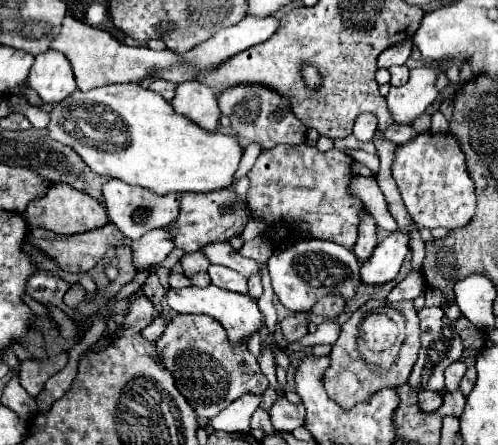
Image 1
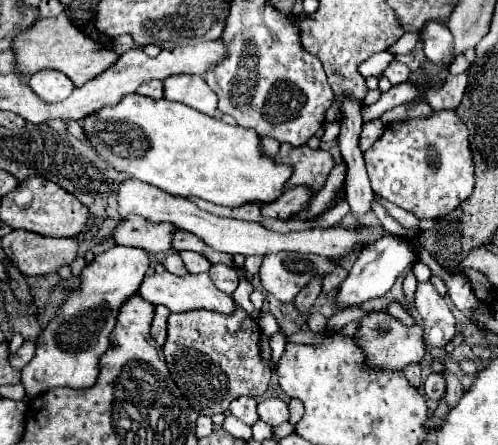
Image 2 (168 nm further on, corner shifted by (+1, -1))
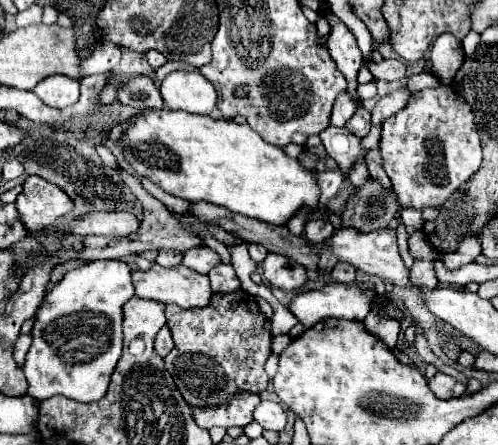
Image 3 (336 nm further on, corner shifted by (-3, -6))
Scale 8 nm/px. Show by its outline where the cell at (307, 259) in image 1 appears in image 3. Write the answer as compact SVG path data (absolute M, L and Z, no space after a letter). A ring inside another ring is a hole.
M268 253L262 263L262 277L270 287L278 287L284 293L298 293L308 279L304 265L278 253Z

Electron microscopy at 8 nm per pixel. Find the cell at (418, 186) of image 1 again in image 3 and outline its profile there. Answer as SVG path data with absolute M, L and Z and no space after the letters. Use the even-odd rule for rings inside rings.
M448 85L418 91L402 111L384 121L380 155L400 207L412 207L418 211L426 207L442 207L482 163L480 137L472 109Z

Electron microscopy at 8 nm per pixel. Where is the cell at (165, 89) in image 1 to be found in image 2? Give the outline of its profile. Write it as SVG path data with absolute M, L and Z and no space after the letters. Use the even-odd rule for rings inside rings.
M152 80L152 82L144 82L138 86L136 90L138 94L144 94L144 96L150 96L150 98L164 98L164 86L160 80Z

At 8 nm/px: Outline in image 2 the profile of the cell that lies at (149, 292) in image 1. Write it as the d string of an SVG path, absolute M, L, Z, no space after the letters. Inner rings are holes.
M156 306L156 314L154 314L154 320L152 320L152 338L162 346L166 342L166 320L168 320L168 314L170 310L166 306Z

